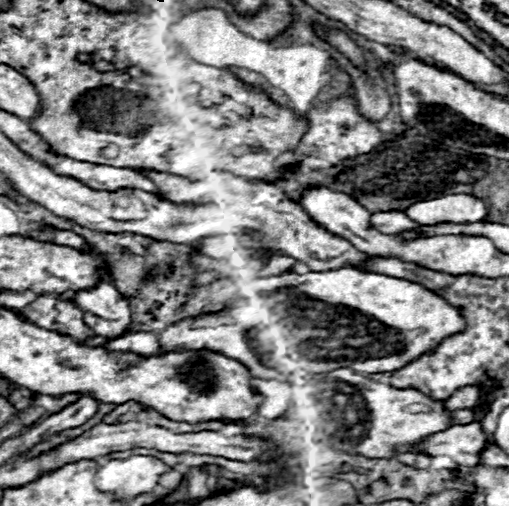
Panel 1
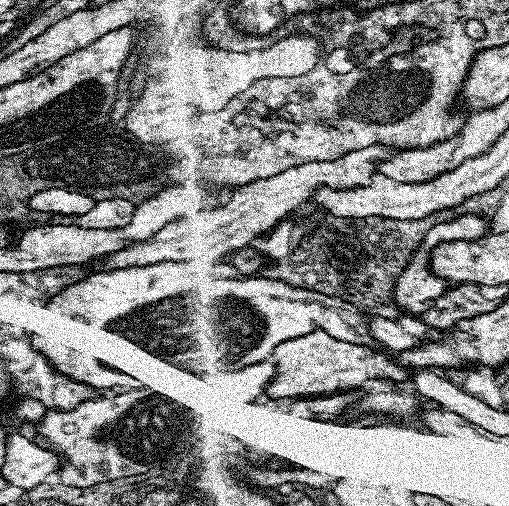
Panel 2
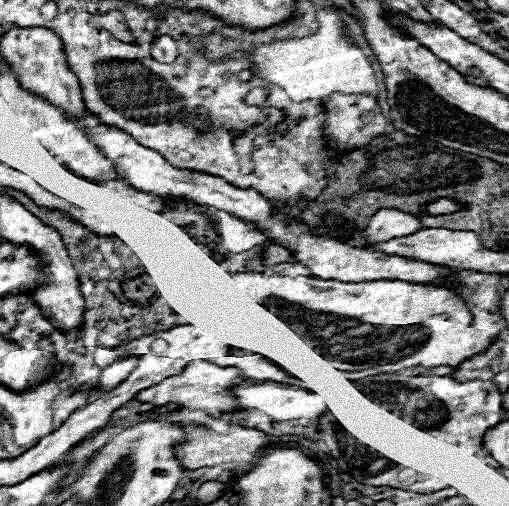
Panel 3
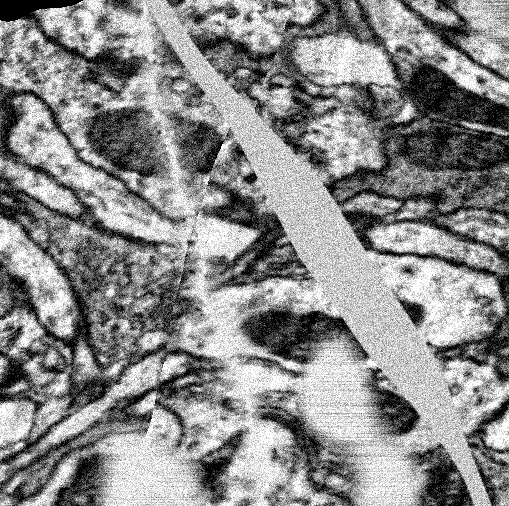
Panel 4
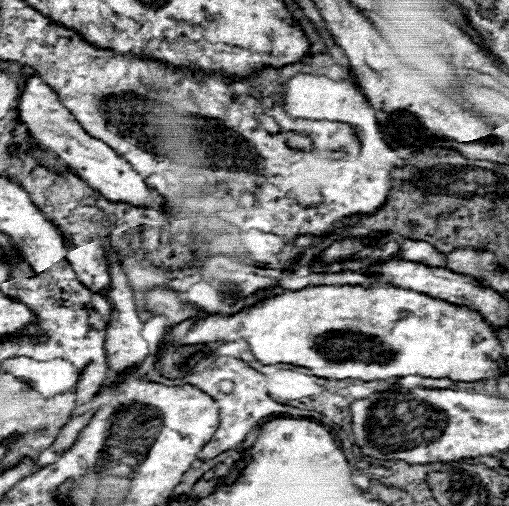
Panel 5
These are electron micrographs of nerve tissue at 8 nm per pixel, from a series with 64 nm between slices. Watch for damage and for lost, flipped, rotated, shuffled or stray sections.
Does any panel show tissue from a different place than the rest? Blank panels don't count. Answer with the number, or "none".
none

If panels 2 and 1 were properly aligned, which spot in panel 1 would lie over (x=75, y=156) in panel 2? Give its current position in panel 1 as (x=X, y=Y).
(x=432, y=165)

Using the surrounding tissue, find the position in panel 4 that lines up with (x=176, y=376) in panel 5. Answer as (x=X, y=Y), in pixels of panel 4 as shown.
(x=138, y=417)

